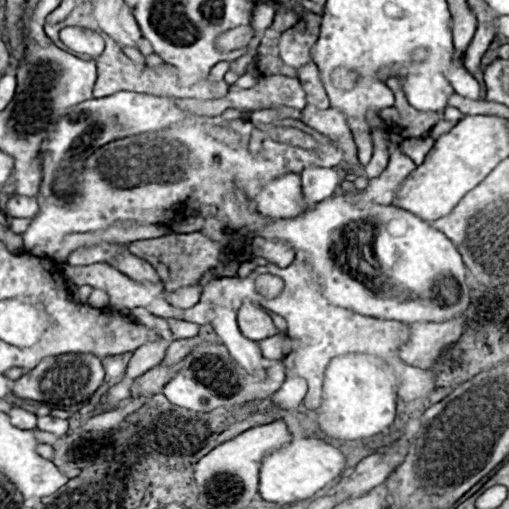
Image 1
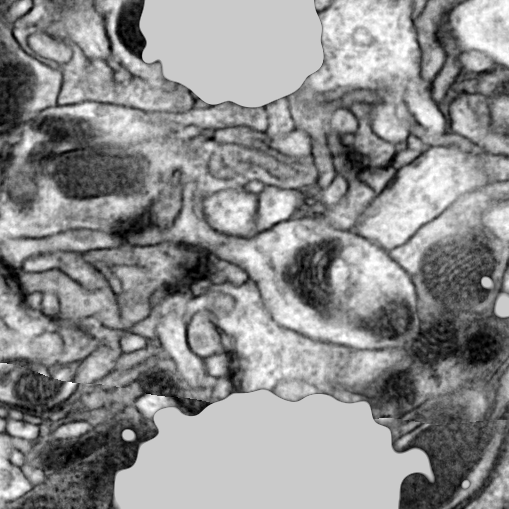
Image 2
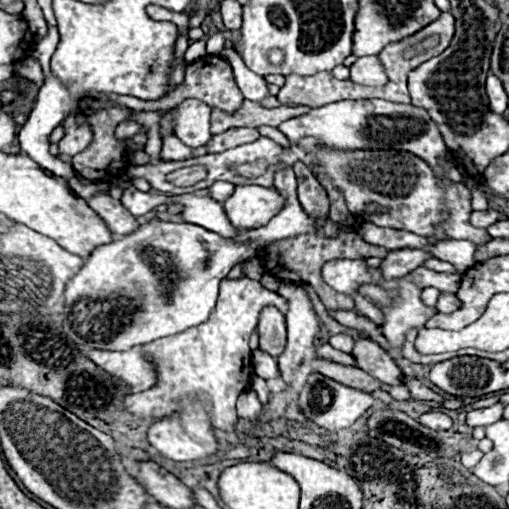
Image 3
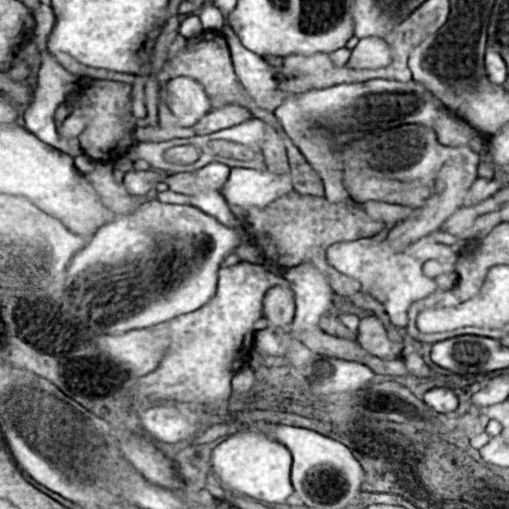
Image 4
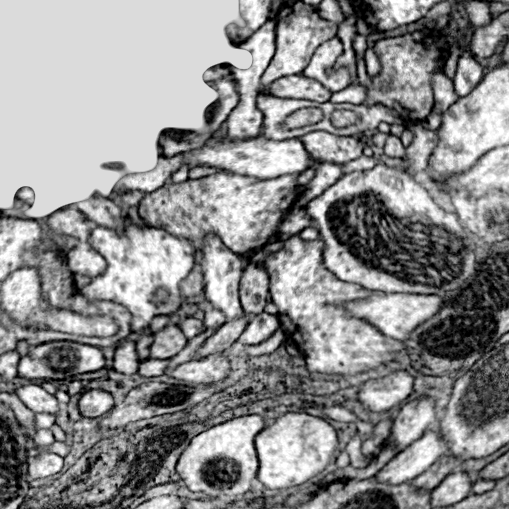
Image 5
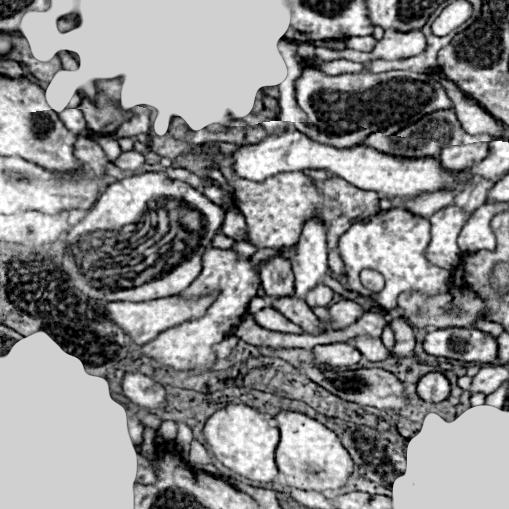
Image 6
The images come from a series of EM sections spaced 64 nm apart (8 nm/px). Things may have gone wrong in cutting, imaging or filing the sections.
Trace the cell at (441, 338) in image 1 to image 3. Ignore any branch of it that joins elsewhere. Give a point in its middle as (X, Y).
(137, 371)

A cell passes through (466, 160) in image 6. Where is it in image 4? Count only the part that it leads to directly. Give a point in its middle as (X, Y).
(444, 200)

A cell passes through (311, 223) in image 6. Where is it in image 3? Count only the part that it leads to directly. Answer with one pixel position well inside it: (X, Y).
(301, 322)

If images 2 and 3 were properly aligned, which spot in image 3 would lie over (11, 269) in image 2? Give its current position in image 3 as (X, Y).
(465, 269)

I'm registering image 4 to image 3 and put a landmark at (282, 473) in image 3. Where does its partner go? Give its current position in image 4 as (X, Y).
(273, 444)

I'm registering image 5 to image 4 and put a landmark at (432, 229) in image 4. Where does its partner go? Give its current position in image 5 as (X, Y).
(96, 222)

